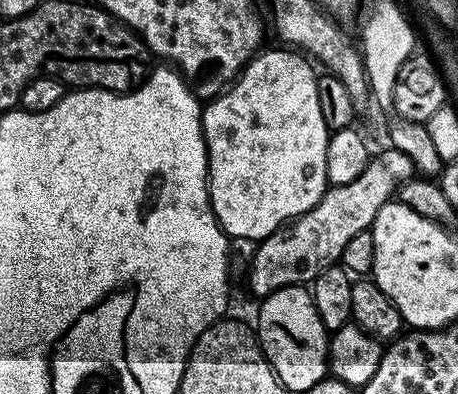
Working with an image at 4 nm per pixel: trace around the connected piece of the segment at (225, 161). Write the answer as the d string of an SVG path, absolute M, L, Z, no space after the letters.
M286 47L278 48L282 49L268 50L269 48L267 48L265 51L259 52L254 56L246 64L245 69L238 74L237 81L226 92L219 93L202 110L202 130L206 140L206 158L210 164L208 174L210 206L218 220L218 226L226 232L227 237L231 239L243 237L244 240L251 241L251 243L257 243L263 237L272 235L276 230L281 229L283 225L293 221L294 218L300 215L304 215L312 207L316 207L316 203L325 195L328 188L326 180L326 156L328 155L328 143L330 142L332 131L324 123L324 114L320 111L320 95L318 94L319 74L317 72L314 73L315 66L301 52L291 51Z

